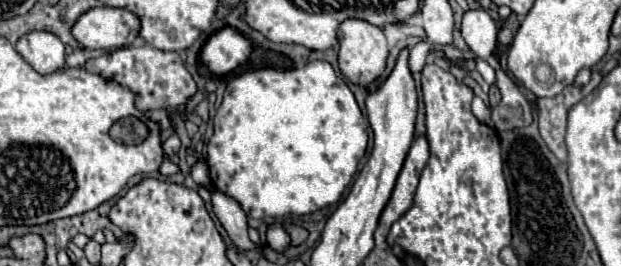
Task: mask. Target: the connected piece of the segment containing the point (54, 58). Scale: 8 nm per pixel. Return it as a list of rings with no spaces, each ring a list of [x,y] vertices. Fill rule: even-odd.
[[[28,32],[18,38],[16,50],[40,74],[52,74],[64,66],[64,44],[52,32]]]

